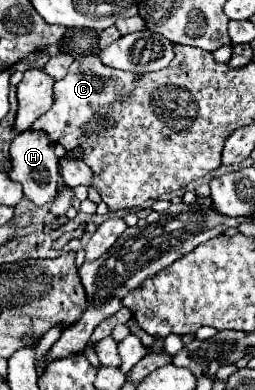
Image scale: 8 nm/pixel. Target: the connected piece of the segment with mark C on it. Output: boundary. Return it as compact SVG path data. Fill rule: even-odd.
M96 54L80 56L70 66L68 74L54 84L54 104L44 116L40 116L32 124L32 128L46 132L52 142L62 144L66 150L76 150L80 146L80 138L86 134L84 132L86 122L100 114L100 108L104 108L104 102L128 100L132 90L136 88L138 80L140 80L140 74L110 68L110 66L102 64L100 56L96 56Z

